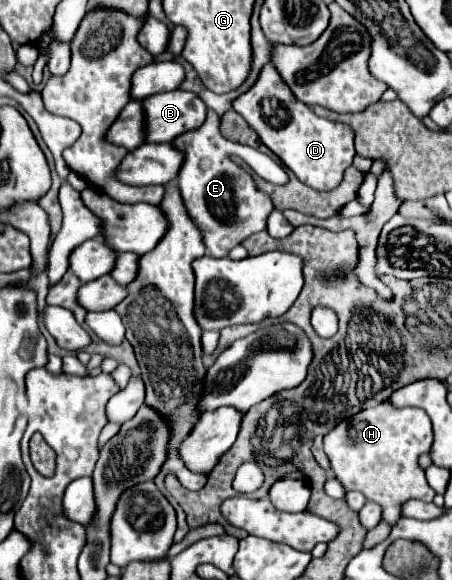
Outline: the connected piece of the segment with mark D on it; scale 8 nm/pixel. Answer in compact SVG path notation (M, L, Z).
M272 63L262 69L254 87L234 101L234 109L258 133L260 141L312 189L330 191L338 187L344 171L352 165L356 151L350 127L346 123L318 117L306 103L298 101Z

